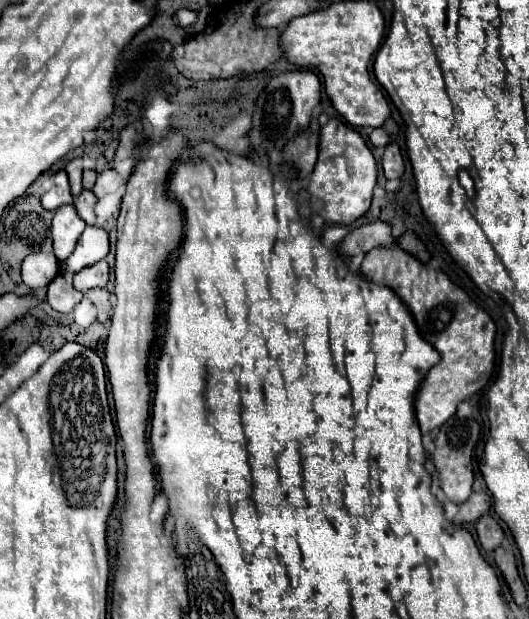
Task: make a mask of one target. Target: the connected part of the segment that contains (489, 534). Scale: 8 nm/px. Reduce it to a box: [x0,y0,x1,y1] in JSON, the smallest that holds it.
[475,515,503,551]

